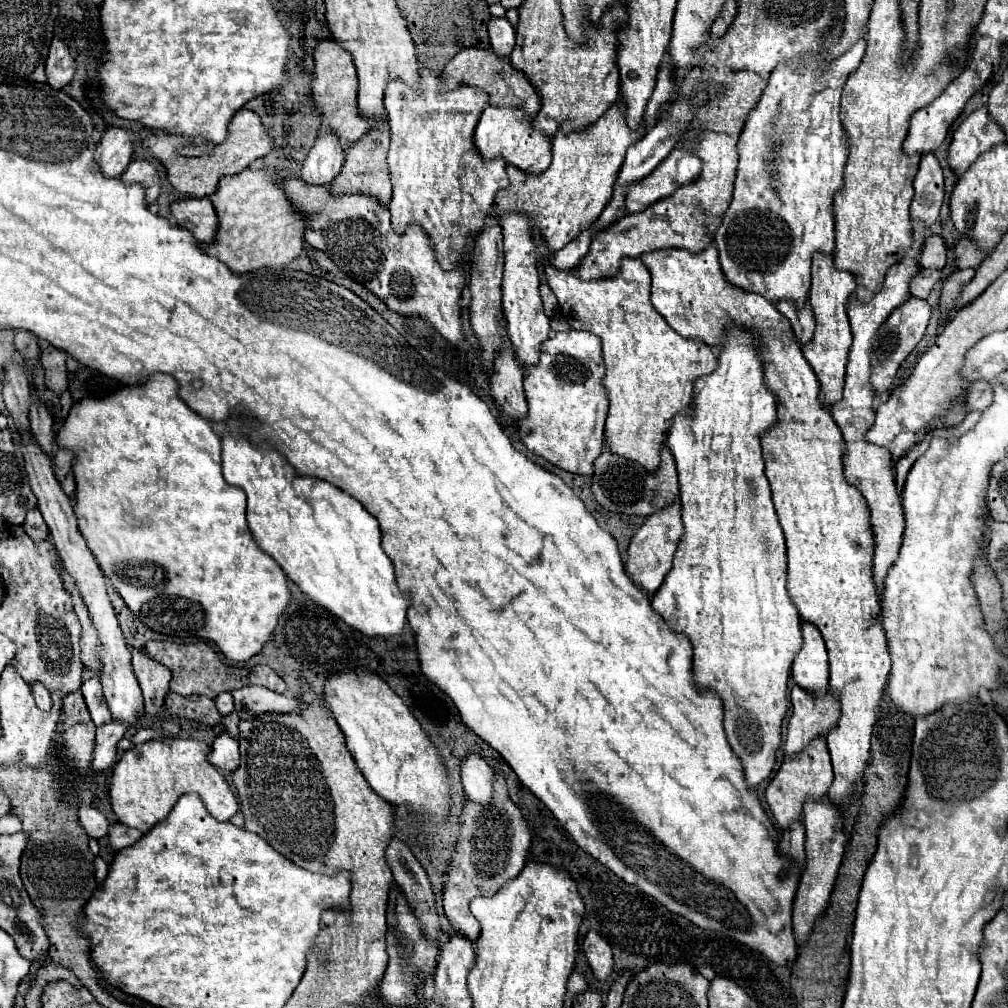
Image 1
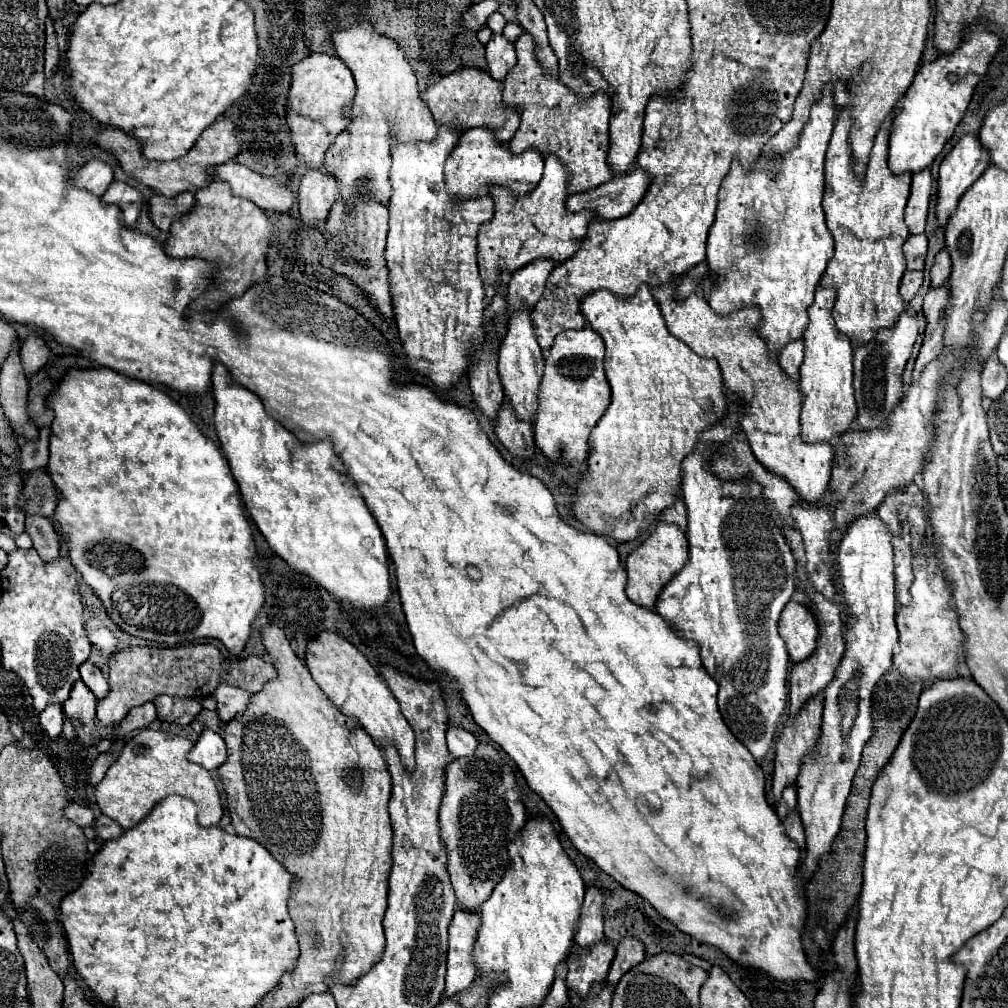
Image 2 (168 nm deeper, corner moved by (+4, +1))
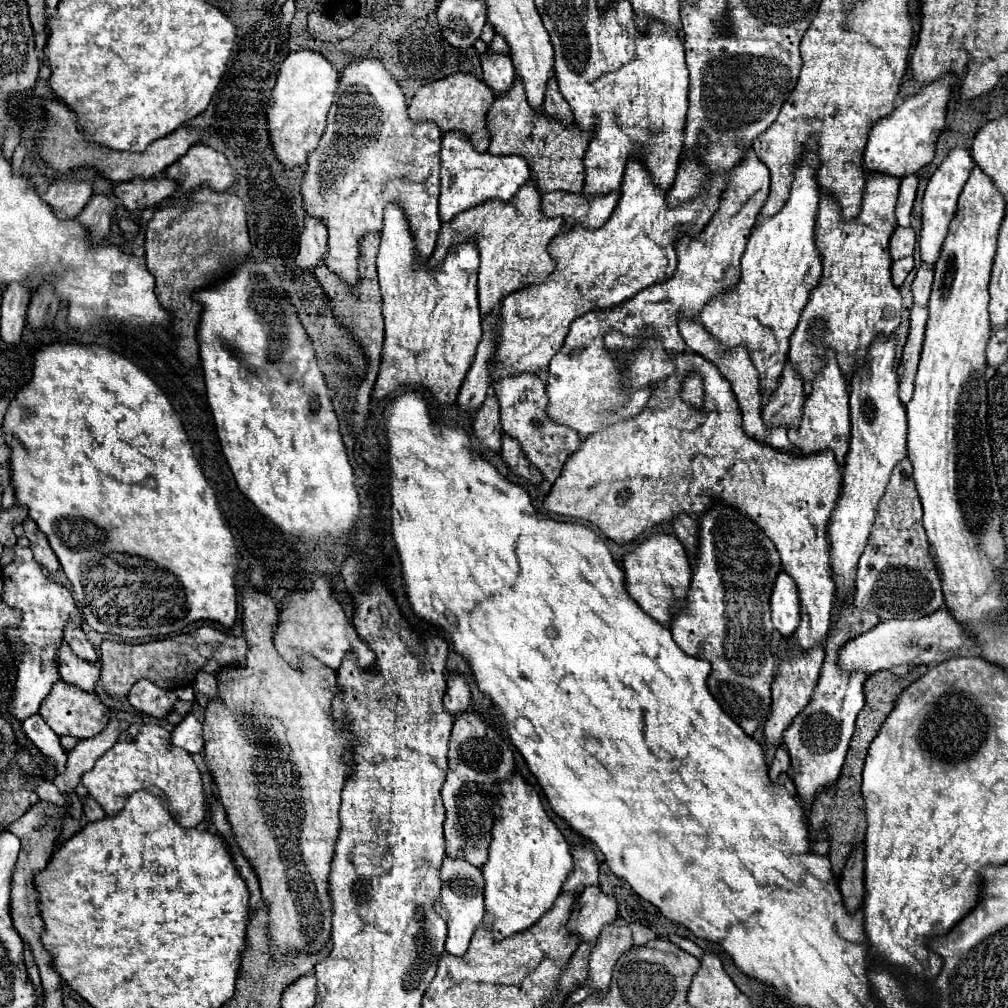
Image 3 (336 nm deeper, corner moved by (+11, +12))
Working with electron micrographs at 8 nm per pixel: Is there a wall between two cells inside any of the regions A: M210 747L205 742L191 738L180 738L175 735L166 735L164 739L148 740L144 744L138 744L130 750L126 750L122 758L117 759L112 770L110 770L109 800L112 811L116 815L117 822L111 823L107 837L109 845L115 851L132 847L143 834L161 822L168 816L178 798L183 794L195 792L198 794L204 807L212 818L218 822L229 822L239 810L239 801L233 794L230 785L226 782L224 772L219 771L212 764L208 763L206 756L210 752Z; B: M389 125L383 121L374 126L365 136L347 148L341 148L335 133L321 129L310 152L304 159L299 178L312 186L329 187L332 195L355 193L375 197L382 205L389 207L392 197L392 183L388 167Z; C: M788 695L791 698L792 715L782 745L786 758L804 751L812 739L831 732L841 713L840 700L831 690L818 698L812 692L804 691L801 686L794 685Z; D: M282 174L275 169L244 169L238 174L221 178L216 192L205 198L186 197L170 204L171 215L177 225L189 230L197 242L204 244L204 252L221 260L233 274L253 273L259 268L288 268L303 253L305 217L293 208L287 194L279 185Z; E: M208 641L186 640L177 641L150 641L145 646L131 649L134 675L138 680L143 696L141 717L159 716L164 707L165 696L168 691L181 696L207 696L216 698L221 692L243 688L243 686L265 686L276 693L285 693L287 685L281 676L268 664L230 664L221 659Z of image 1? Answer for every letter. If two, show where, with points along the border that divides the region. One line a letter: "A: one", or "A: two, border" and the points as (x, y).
A: two, border (117, 821), (119, 820), (143, 833)
B: two, border (345, 149), (339, 174), (329, 186)
C: one
D: two, border (208, 197), (216, 214), (216, 230), (211, 242), (204, 245)
E: two, border (140, 649), (161, 663), (171, 673), (168, 684), (170, 690)

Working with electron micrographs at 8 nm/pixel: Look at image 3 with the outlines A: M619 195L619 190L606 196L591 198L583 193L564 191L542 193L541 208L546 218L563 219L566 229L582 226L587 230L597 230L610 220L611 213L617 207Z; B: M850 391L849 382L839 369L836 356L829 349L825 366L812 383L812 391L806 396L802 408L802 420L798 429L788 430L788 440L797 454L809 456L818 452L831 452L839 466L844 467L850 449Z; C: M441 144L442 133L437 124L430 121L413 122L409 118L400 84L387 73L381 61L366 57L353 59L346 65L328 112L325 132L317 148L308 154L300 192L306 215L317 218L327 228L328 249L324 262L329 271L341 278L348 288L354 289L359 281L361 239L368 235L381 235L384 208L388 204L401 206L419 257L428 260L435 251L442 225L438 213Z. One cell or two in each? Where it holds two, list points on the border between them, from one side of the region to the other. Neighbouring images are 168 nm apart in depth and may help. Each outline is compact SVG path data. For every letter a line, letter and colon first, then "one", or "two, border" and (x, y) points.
A: one
B: one
C: one

